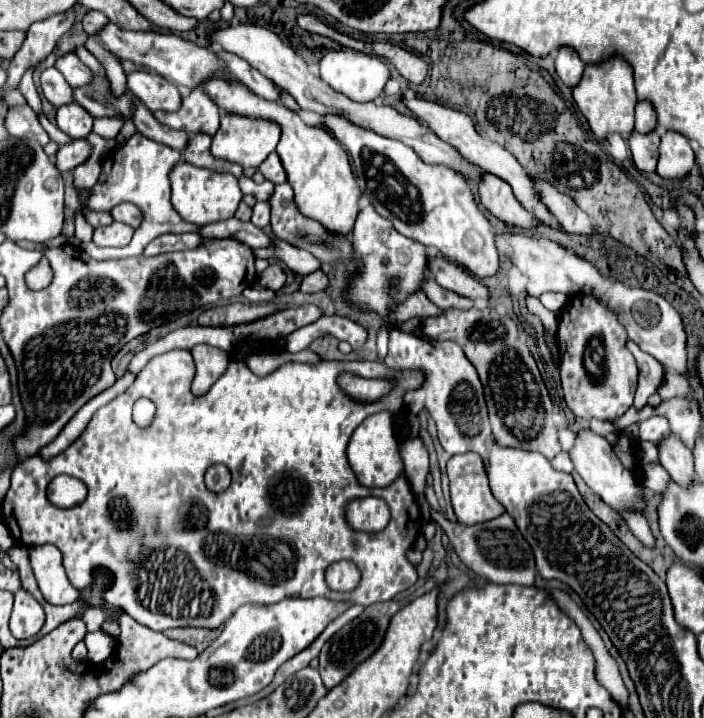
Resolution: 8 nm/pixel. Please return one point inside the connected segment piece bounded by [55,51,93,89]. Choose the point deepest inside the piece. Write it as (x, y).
(77, 75)

